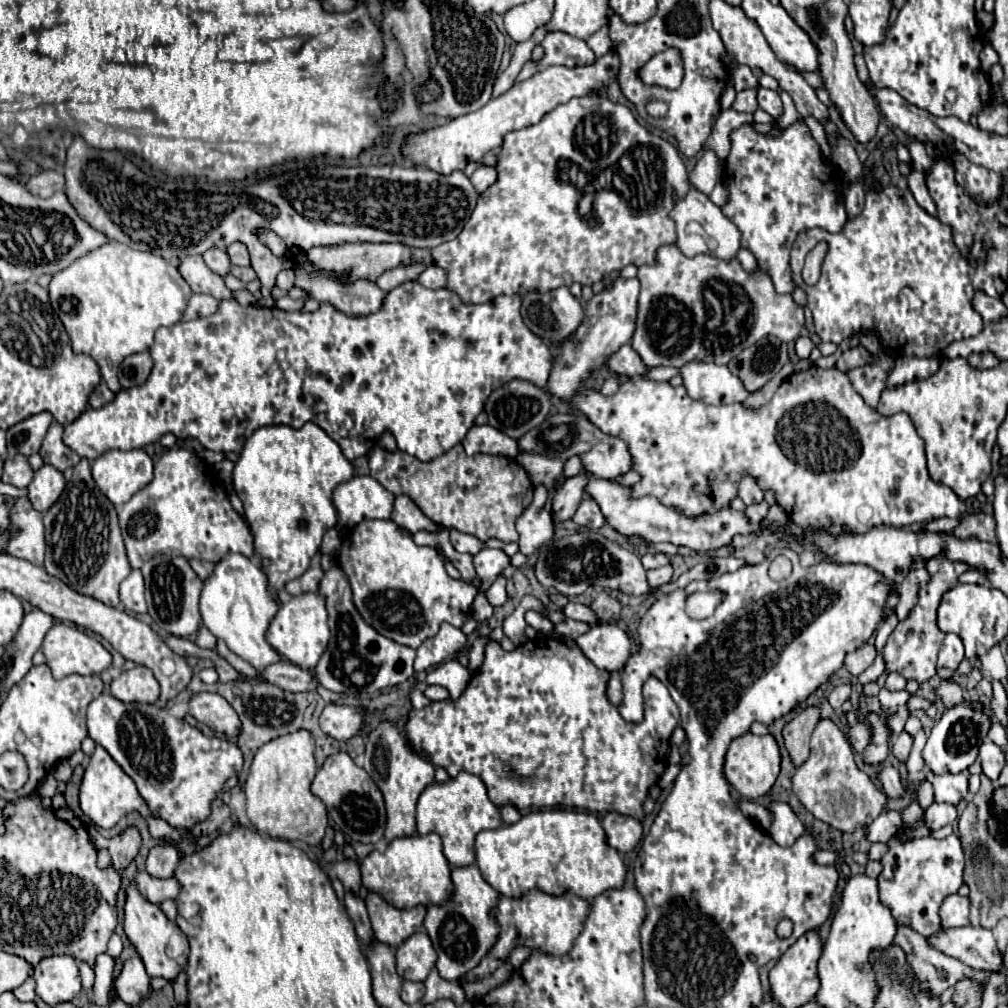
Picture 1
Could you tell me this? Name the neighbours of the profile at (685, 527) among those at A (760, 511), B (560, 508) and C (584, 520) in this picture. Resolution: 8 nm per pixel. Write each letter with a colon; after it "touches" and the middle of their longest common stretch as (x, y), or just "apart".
A: touches (749, 519)
B: touches (586, 485)
C: touches (599, 507)

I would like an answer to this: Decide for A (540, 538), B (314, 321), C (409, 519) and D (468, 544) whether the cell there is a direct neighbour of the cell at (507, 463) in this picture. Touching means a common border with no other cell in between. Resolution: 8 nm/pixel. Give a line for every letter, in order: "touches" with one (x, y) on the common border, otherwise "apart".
A: touches (521, 514)
B: touches (430, 458)
C: touches (421, 509)
D: touches (467, 533)

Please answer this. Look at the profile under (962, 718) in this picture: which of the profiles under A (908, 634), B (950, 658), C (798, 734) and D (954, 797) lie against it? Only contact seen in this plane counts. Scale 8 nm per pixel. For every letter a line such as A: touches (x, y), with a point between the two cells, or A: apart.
A: apart
B: apart
C: apart
D: touches (944, 775)

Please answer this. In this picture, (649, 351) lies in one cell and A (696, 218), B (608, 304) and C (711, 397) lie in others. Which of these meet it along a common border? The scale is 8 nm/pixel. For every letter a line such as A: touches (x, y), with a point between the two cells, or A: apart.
A: touches (703, 253)
B: touches (637, 307)
C: touches (703, 361)

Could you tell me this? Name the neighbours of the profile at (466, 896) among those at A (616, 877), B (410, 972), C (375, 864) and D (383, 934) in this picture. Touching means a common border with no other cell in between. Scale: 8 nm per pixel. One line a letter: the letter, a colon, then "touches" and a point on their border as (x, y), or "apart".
A: touches (485, 879)
B: touches (432, 945)
C: touches (449, 891)
D: touches (425, 916)

